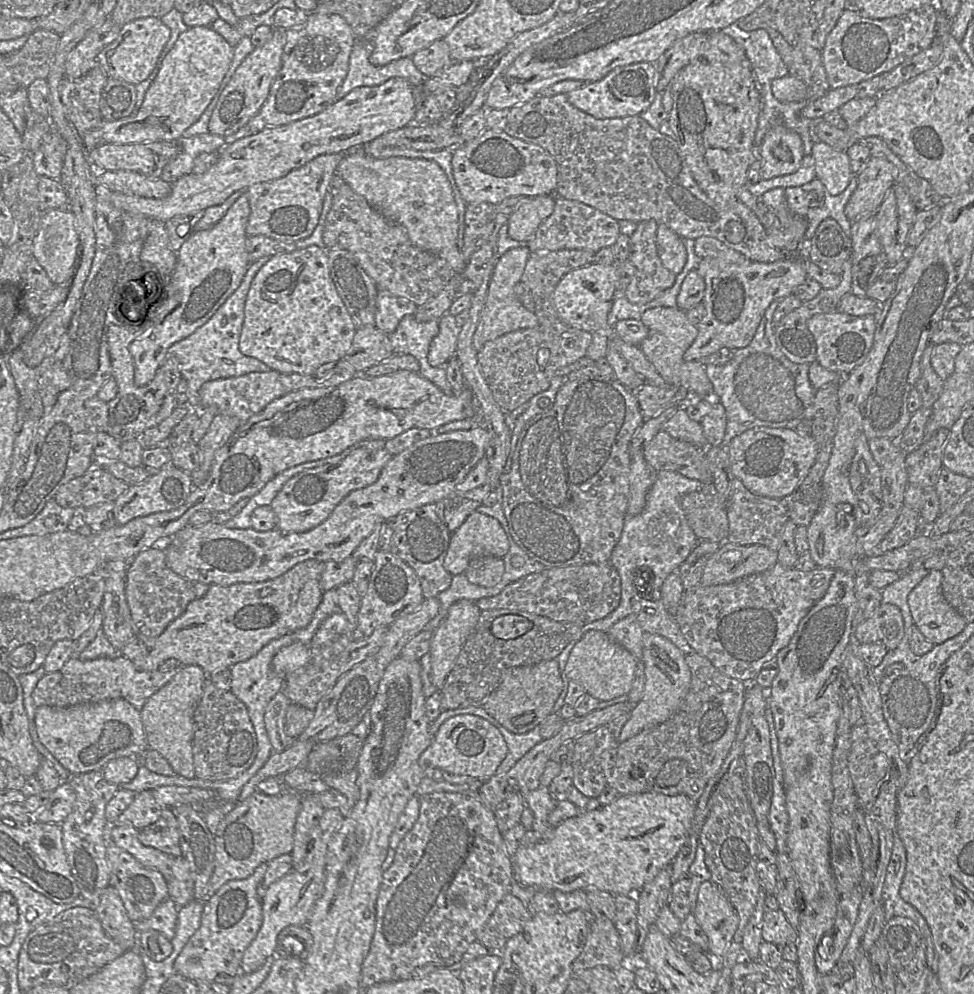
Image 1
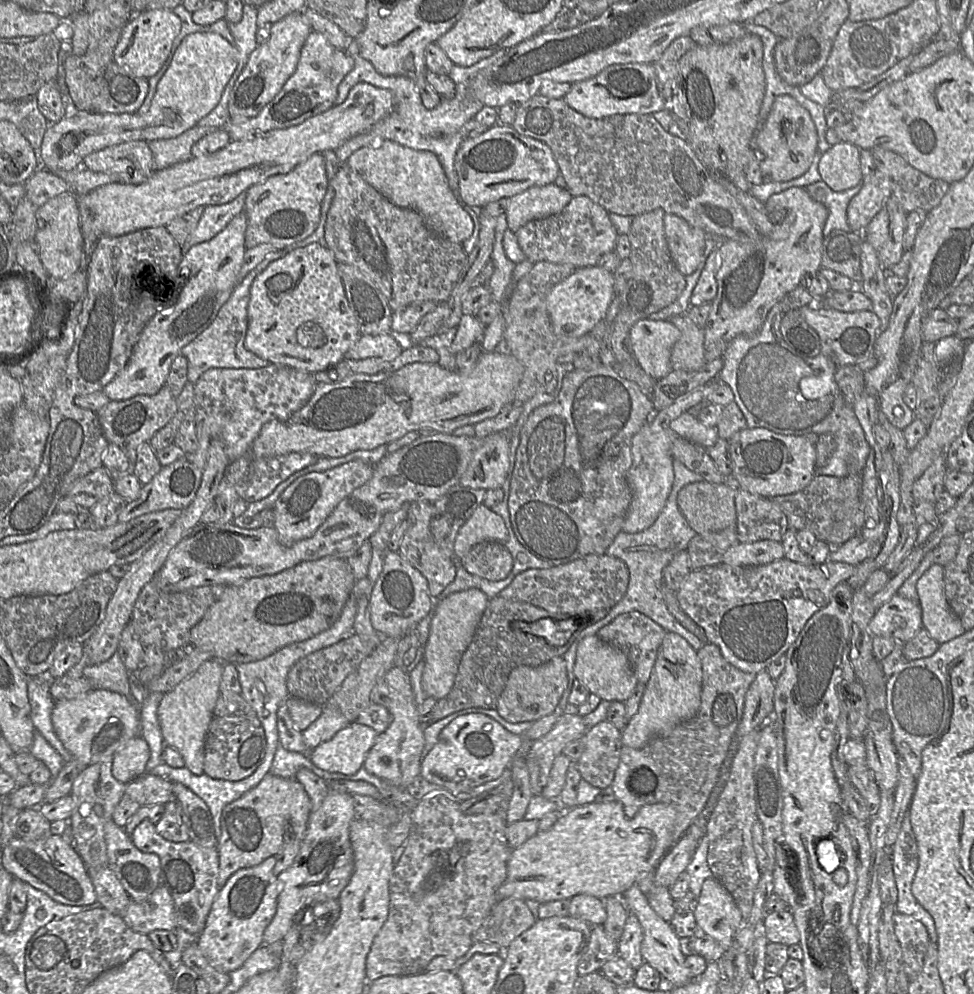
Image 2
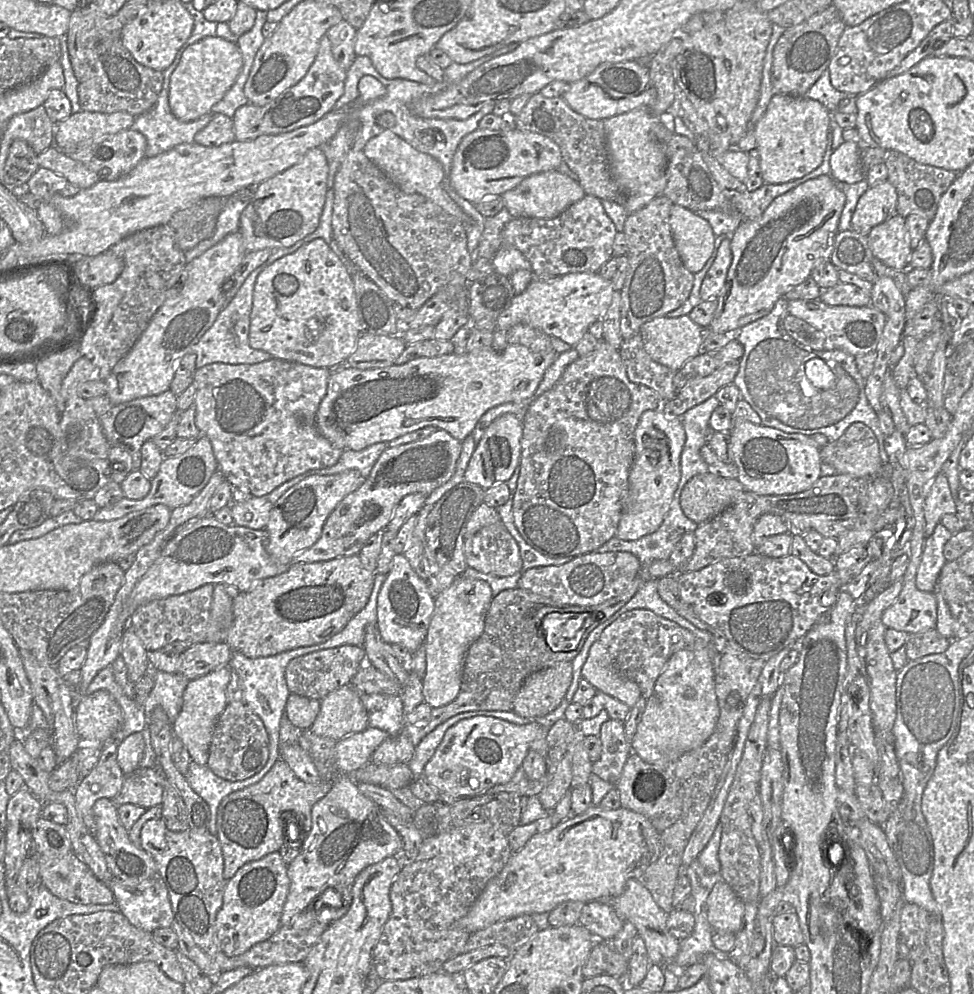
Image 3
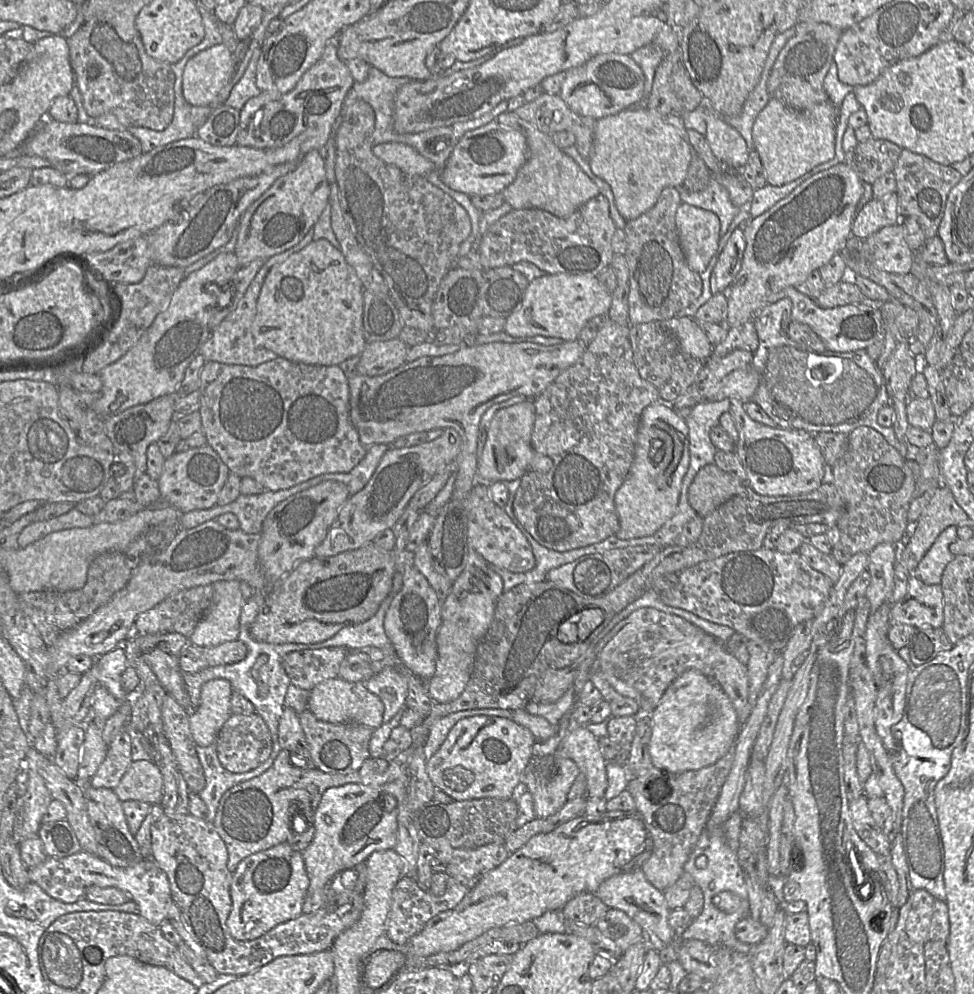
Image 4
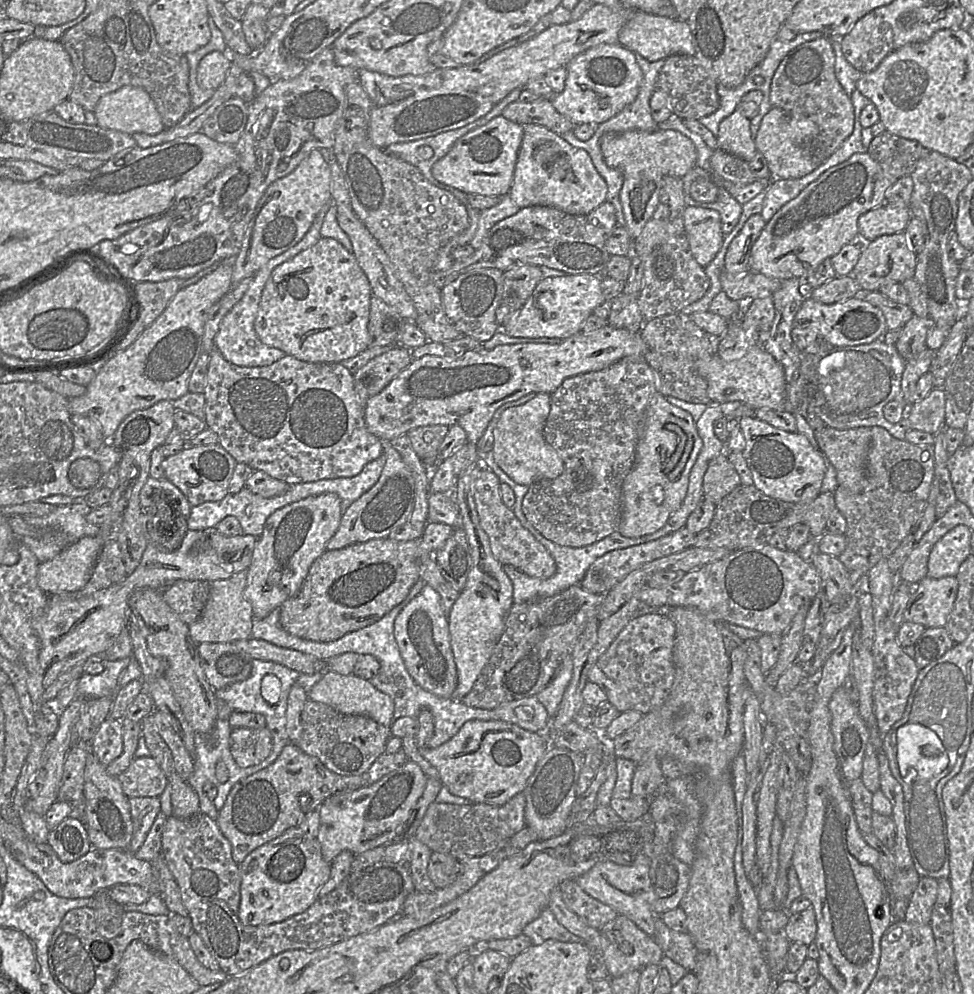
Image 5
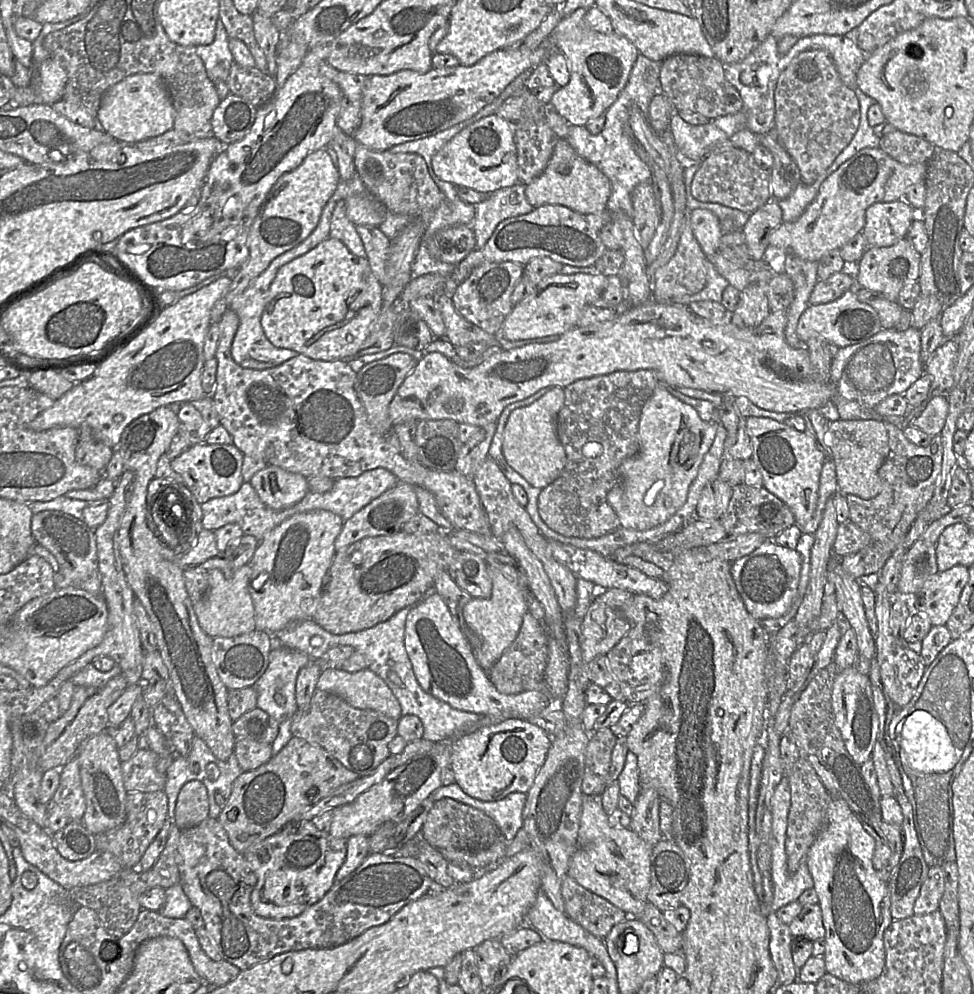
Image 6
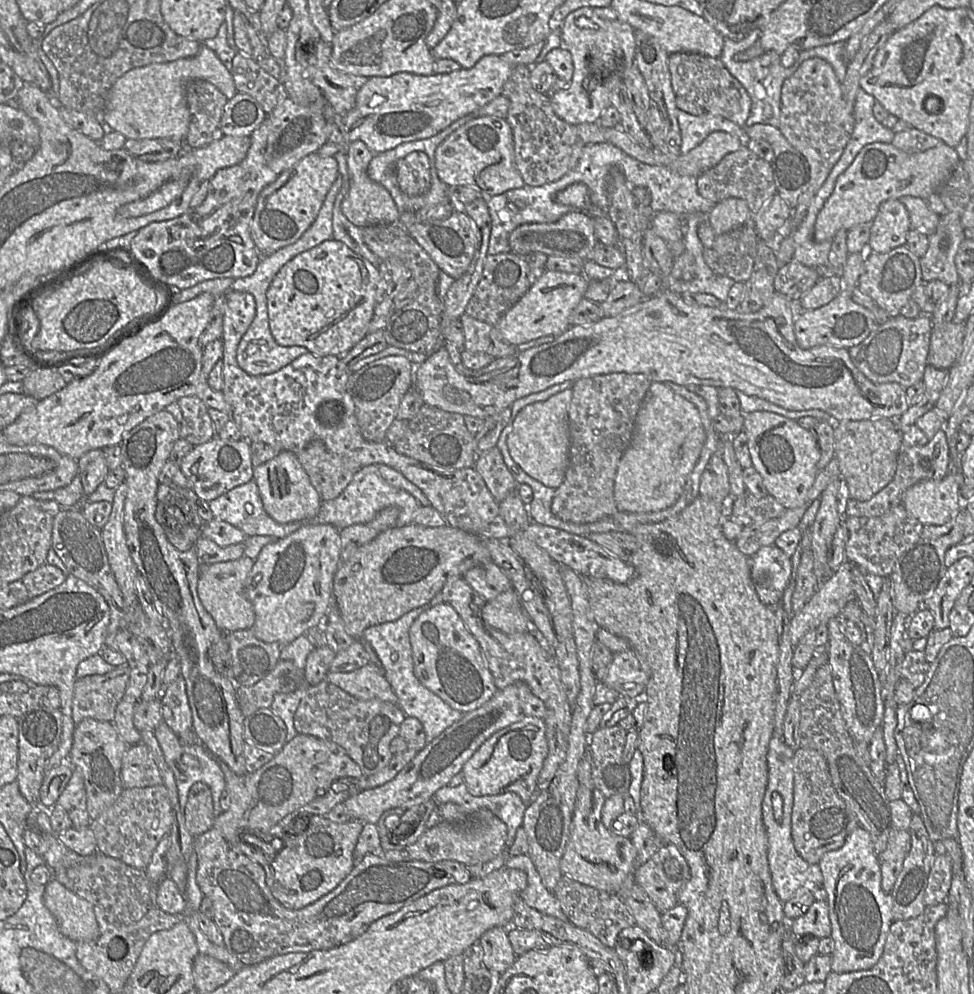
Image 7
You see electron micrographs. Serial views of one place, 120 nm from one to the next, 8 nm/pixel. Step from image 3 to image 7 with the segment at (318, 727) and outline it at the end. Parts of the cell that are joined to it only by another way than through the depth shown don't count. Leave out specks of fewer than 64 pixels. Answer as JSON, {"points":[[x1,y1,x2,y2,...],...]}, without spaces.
{"points":[[369,662,352,672,328,672,325,680,359,700,378,699,397,704,397,697,382,672,382,666]]}

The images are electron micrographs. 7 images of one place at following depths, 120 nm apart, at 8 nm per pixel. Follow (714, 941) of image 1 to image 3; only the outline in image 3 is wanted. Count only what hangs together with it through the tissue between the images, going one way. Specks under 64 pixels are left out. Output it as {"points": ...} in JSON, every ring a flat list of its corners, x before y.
{"points":[[717,882,706,900,707,918,714,931,736,933,741,927,744,905,727,883]]}

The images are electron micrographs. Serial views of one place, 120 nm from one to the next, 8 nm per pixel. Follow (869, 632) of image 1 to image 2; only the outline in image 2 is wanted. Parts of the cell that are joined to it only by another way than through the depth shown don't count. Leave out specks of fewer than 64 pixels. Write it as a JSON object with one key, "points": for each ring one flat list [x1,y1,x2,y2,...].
{"points":[[894,595,875,611,869,624,874,637,892,638,907,643,923,628,921,607,911,601]]}

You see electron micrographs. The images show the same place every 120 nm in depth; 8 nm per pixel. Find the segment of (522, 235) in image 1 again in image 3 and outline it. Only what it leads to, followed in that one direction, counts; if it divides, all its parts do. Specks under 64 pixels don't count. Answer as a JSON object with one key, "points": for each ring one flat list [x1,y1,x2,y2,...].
{"points":[[558,170,533,174,526,177,518,186,501,195,504,207,512,217,535,217,551,219,559,216,569,206,581,200,586,193,577,179]]}

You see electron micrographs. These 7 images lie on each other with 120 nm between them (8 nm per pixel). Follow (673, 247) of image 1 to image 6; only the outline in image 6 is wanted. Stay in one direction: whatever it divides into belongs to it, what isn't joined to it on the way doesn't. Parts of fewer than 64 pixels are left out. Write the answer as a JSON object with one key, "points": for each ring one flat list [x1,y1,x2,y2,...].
{"points":[[695,209,689,212,692,233,702,252,710,258,718,252,720,239,723,235,721,222,709,210]]}

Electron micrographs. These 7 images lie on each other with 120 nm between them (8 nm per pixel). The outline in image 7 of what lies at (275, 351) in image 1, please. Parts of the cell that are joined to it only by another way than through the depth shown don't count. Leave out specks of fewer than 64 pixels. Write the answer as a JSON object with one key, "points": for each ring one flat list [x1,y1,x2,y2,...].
{"points":[[335,239,287,262,267,291,269,327,281,346,302,346,317,356,342,357,367,334,385,281,366,258]]}

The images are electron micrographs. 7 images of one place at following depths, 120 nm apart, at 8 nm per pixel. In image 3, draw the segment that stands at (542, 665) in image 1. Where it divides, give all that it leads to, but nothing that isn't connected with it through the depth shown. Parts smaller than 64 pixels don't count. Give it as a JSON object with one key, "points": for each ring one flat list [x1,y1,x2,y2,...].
{"points":[[561,662,535,672,523,682,512,711,524,718,545,716,561,704,571,682,571,662]]}

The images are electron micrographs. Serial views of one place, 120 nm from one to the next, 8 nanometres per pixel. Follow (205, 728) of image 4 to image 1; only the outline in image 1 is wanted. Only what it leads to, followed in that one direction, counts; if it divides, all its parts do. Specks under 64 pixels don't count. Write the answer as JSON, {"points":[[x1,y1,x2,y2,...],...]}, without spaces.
{"points":[[197,665,182,666,169,683,147,699,140,712,148,749,156,750,170,763,175,774,188,779,195,778,193,715,207,677,209,675]]}

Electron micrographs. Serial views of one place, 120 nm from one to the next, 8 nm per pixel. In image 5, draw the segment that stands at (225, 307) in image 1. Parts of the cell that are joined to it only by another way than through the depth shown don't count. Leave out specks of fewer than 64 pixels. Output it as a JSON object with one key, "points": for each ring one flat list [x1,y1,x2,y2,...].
{"points":[[331,198,331,200,321,208,310,230,307,232,304,238,292,248,272,258,254,275,252,282,242,299,223,318,222,322,220,323,218,333,215,336,214,344,215,348,221,352,221,354,227,361,237,366,262,367,269,366,286,356,286,354,282,350,265,345,256,334,254,322,259,309,261,296,270,275,276,267,292,259,300,252,313,246,322,238,321,227,323,225,327,212,333,205,334,202]]}

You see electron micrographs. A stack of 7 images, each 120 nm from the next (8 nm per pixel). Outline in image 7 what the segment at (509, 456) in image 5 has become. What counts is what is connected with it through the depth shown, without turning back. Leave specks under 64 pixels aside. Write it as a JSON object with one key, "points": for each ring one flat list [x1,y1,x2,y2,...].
{"points":[[566,389,522,408,507,437,507,447,515,463,543,485,556,489,565,478,570,457,568,408,572,390]]}

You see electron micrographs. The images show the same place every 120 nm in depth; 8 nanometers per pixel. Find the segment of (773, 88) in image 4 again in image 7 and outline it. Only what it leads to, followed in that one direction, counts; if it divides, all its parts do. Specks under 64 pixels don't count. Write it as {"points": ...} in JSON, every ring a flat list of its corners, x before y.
{"points":[[813,57,803,61,798,69,784,81,781,89,779,130,787,141,806,158,810,167,810,180,799,197,797,207,791,213,791,234,783,238,779,250,774,251,778,266,783,266,793,259,794,229,805,219,816,193,841,157,852,135,854,124,854,106,846,102,842,93,842,83,837,79,833,67,825,60]]}

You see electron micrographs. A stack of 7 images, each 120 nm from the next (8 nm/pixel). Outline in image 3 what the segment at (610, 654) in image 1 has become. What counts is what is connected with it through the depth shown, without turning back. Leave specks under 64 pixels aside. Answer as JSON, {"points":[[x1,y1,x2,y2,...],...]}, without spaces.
{"points":[[596,641,592,644,582,668,582,678,597,691,603,692,632,708,641,698,639,686,615,668,607,648]]}

